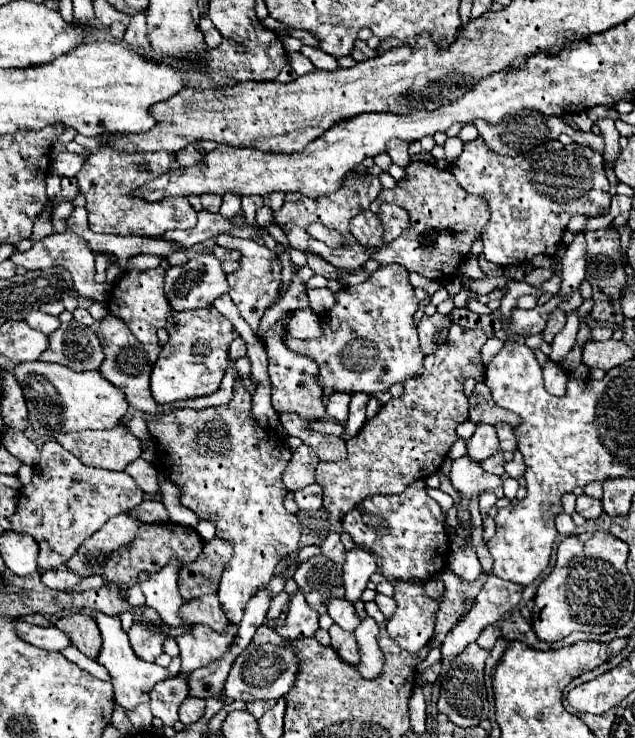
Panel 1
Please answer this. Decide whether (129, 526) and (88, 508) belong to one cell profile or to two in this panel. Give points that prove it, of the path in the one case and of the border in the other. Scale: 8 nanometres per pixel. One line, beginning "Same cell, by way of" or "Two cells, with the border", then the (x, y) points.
Two cells, with the border (69, 560), (72, 554), (75, 554), (76, 550), (81, 548), (84, 540), (87, 540), (94, 532), (97, 532), (108, 520), (120, 514), (128, 513)

